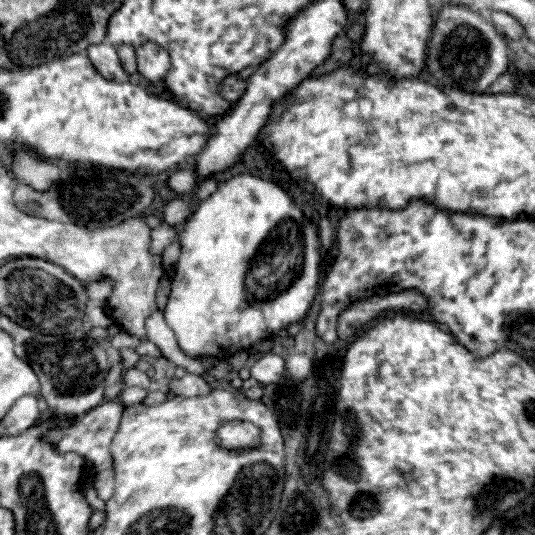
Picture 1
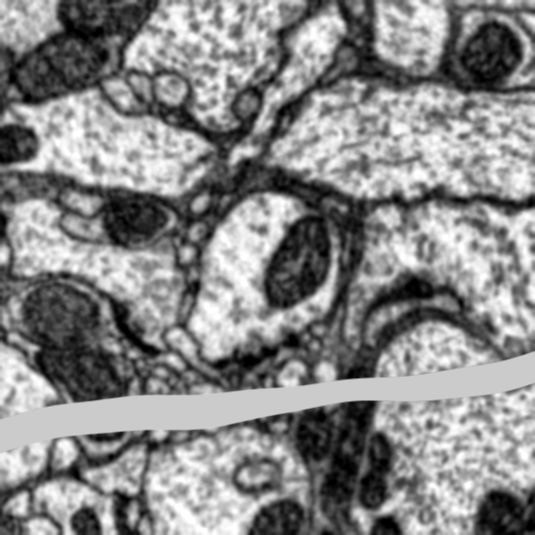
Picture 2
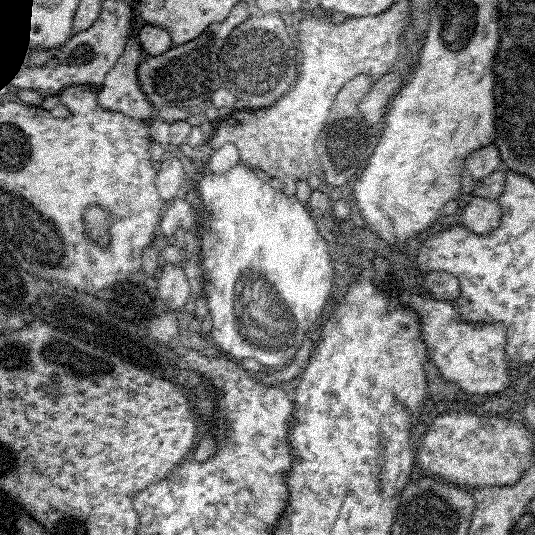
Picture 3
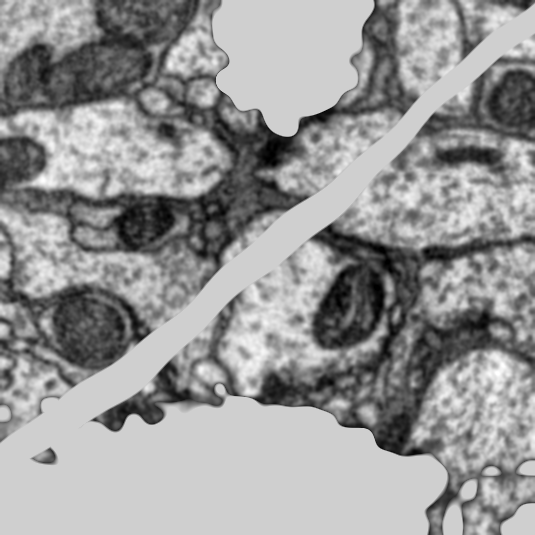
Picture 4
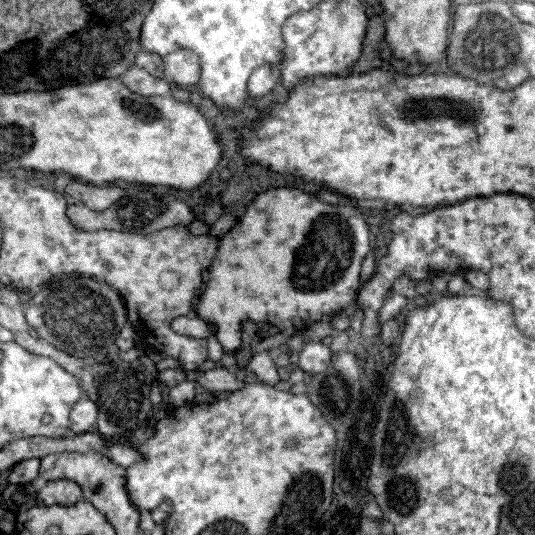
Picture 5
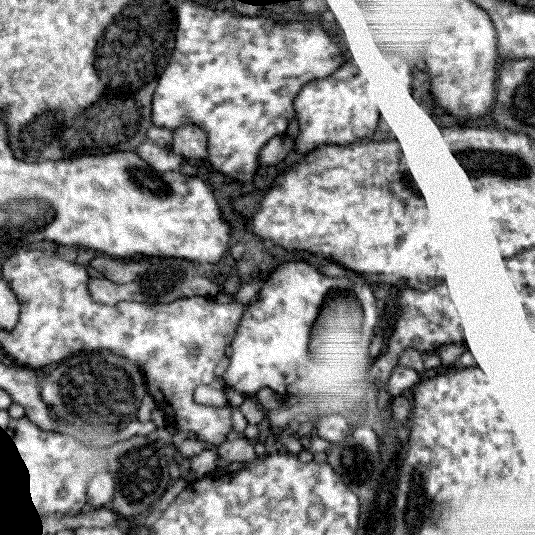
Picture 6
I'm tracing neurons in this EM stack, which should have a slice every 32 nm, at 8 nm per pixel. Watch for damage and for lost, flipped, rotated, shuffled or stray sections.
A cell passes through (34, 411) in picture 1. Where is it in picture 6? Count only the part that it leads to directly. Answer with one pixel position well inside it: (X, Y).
(101, 491)

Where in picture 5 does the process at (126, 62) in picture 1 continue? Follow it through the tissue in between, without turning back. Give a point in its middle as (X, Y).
(150, 62)

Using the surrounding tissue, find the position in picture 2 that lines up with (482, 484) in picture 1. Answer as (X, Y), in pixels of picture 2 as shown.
(482, 506)

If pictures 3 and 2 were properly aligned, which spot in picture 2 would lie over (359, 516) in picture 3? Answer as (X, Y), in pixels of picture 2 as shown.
(490, 125)

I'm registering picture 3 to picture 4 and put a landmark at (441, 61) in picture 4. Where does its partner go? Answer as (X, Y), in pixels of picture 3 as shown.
(463, 460)

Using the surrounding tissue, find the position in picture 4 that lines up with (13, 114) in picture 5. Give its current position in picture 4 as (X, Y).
(22, 128)

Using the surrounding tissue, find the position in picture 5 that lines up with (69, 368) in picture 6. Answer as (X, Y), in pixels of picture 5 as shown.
(52, 293)

